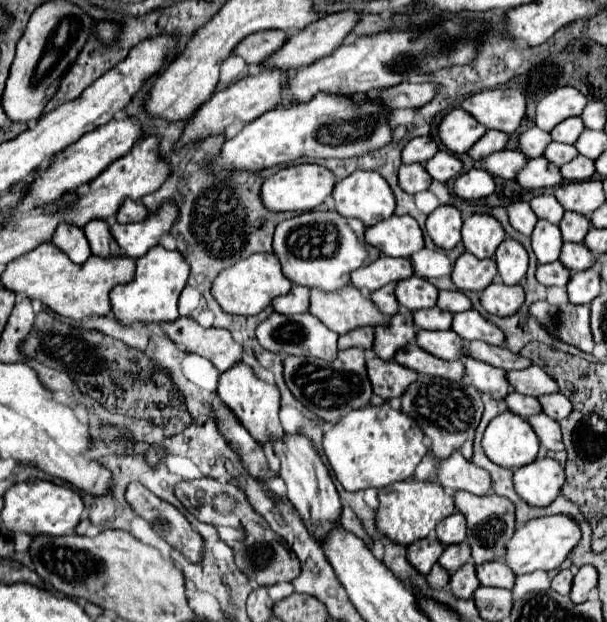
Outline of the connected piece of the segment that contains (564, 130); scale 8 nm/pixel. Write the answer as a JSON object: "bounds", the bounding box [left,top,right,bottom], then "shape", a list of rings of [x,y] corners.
{"bounds":[551,116,585,144],"shape":[[[577,116],[577,118],[567,118],[565,122],[561,122],[557,128],[551,130],[551,134],[553,134],[553,140],[555,140],[555,142],[575,144],[583,130],[585,130],[585,124],[583,124],[581,118]]]}

